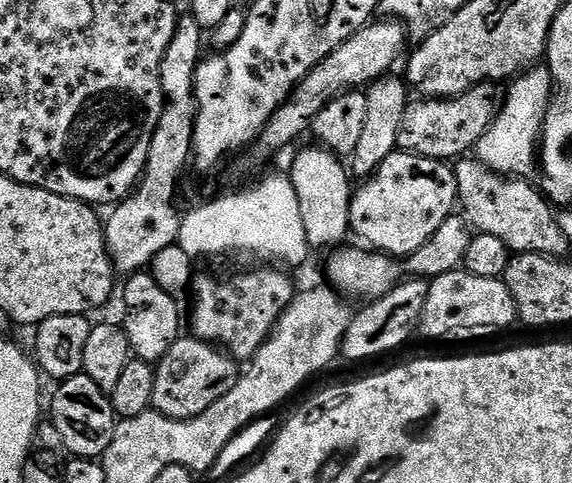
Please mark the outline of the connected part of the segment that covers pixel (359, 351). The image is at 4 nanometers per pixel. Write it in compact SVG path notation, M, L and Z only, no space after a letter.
M404 280L389 294L371 299L365 305L368 306L365 310L357 309L352 315L352 322L346 328L344 339L340 341L340 354L352 362L364 362L367 358L376 358L379 354L388 354L391 350L398 349L411 334L417 333L427 291L427 281Z

